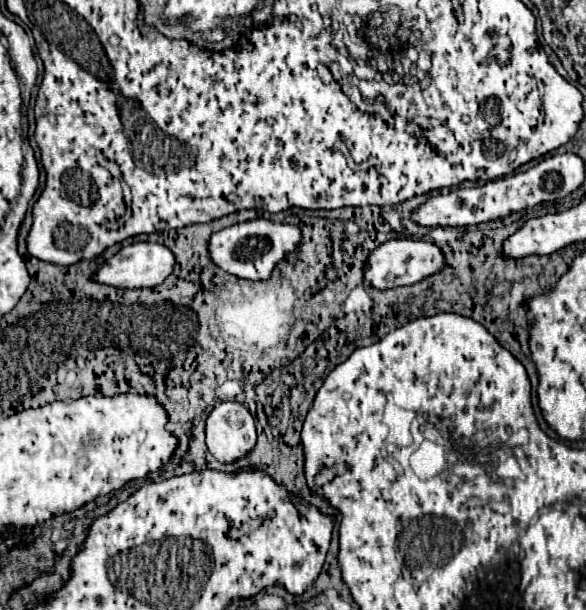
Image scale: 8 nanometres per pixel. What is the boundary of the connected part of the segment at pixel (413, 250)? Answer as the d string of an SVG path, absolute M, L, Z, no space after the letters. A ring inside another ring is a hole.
M389 240L381 244L365 264L365 282L379 290L389 290L395 286L417 284L427 276L443 270L443 252L437 244L431 242L415 242L415 240Z

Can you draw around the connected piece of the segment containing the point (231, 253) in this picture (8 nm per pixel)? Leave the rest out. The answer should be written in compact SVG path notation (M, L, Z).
M265 218L247 220L229 228L215 232L209 240L209 252L217 266L223 270L247 278L247 280L267 280L277 262L281 262L287 254L291 254L301 244L301 228L285 222L271 222Z

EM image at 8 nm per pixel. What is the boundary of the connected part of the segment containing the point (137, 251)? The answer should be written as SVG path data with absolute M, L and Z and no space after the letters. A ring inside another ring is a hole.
M133 242L129 246L123 246L111 260L107 260L93 276L93 280L115 288L153 288L173 272L173 266L175 254L167 246L157 242Z

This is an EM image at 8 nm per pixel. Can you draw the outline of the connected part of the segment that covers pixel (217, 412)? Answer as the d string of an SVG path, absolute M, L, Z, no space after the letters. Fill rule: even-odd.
M221 402L207 418L207 448L221 462L245 458L257 444L253 416L237 402Z

